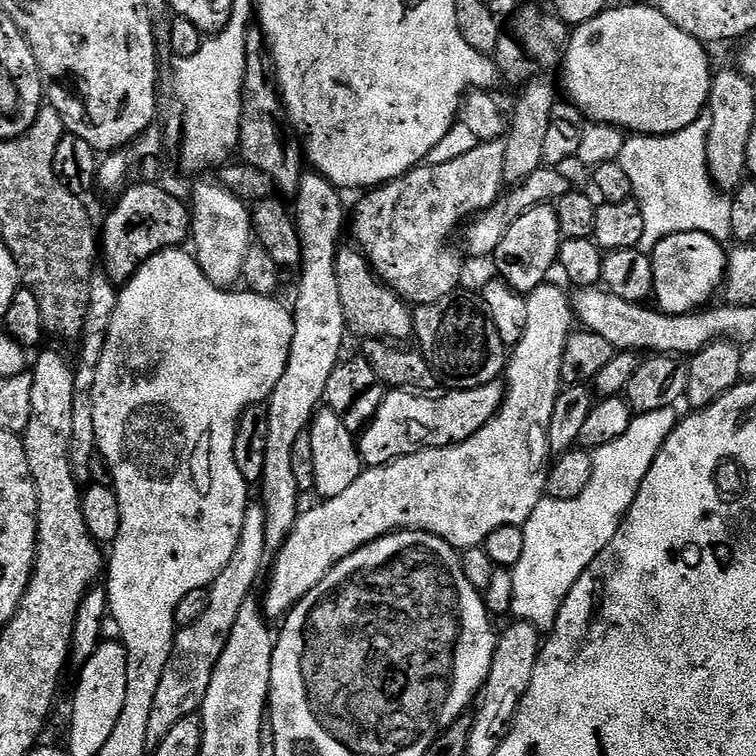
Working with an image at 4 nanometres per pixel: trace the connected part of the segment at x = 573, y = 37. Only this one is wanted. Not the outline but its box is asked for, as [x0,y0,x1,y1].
[562,4,714,136]

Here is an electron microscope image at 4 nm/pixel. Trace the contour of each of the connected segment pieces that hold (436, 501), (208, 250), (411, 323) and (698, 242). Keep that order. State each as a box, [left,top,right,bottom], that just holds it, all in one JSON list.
[[262,282,574,622],[190,180,254,290],[336,247,416,342],[650,234,728,316]]

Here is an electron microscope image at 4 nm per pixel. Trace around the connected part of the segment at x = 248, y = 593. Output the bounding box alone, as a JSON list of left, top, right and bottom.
[146,503,268,750]

